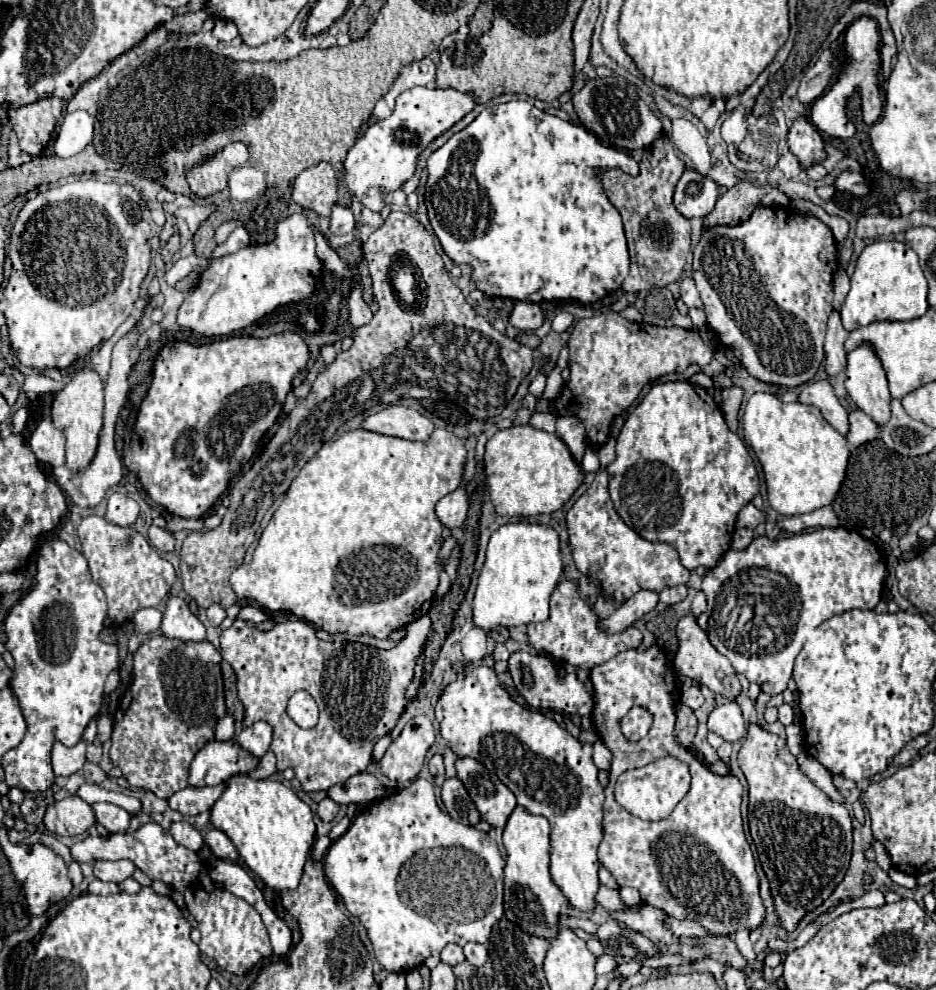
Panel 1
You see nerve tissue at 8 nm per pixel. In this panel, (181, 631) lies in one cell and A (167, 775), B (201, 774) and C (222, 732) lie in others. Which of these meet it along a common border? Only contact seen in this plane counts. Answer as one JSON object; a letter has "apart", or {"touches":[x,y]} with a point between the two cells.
{"A":{"touches":[180,639]},"B":"apart","C":"apart"}

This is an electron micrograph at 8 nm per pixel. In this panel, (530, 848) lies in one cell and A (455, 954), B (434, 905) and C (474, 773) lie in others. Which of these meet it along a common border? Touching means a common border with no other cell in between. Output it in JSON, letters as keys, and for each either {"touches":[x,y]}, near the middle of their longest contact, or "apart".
{"A":"apart","B":{"touches":[503,886]},"C":{"touches":[509,816]}}

